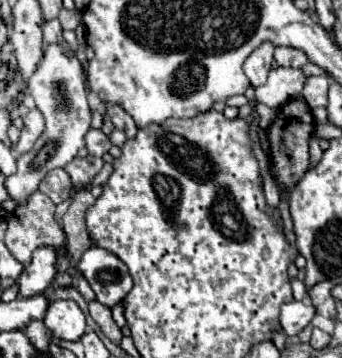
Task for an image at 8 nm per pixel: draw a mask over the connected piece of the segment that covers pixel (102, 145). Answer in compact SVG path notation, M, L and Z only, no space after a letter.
M90 130L86 134L86 148L90 156L102 156L104 152L110 150L110 138L106 134L102 134L100 130Z

